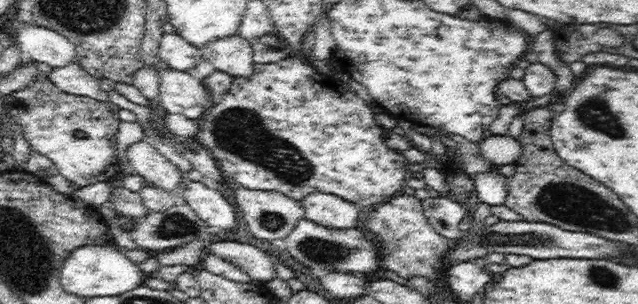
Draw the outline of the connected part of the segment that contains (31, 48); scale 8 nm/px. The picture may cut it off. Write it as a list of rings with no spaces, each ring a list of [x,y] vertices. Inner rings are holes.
[[[27,25],[17,33],[16,39],[23,64],[30,61],[41,62],[55,68],[65,67],[77,60],[73,43],[55,31],[49,31],[37,25]]]

